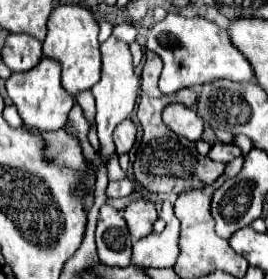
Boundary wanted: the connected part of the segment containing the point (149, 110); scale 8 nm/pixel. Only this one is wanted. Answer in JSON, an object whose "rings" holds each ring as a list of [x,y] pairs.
{"rings":[[[151,51],[145,53],[145,65],[143,65],[143,75],[141,75],[141,95],[139,95],[139,107],[137,107],[137,119],[143,127],[143,139],[141,145],[135,153],[135,163],[133,163],[133,171],[135,171],[135,181],[139,185],[149,185],[151,181],[155,181],[155,177],[165,177],[165,179],[177,179],[177,195],[181,191],[187,189],[199,189],[205,185],[211,185],[225,169],[223,163],[215,163],[209,157],[199,155],[195,143],[191,143],[185,137],[175,135],[171,129],[167,129],[167,125],[161,119],[161,113],[167,105],[171,103],[181,103],[185,107],[195,107],[197,101],[197,91],[195,89],[183,89],[175,95],[163,95],[157,87],[157,79],[161,73],[163,63],[159,61],[159,57]]]}

